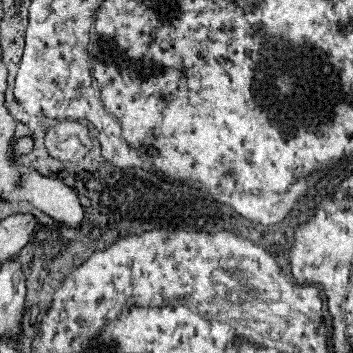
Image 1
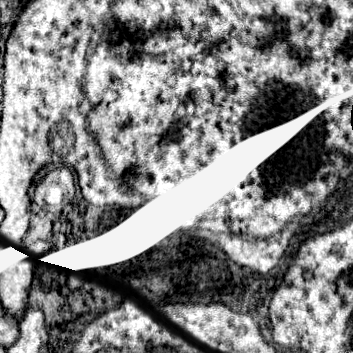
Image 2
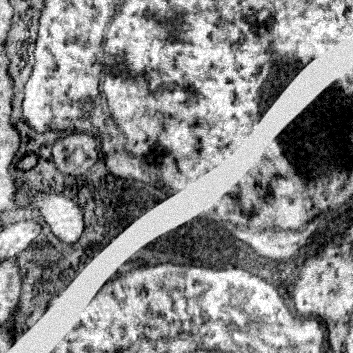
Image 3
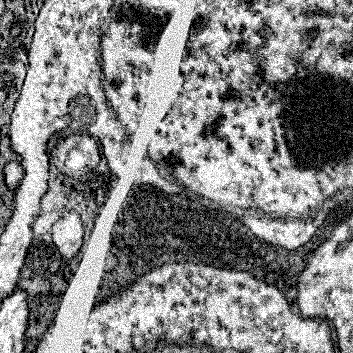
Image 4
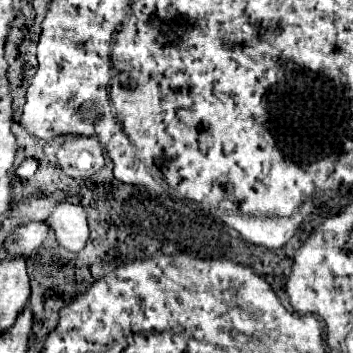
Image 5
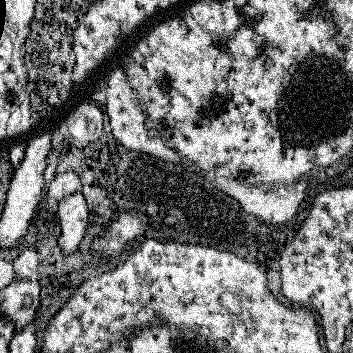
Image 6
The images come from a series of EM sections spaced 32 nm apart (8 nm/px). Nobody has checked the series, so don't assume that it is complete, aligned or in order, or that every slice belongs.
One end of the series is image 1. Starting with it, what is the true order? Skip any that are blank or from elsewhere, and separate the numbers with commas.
1, 3, 5, 4, 2, 6

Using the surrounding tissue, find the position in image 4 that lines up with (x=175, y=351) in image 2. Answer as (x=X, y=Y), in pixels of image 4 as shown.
(x=184, y=344)

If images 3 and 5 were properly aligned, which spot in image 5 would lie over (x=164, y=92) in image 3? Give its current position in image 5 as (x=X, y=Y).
(x=169, y=98)

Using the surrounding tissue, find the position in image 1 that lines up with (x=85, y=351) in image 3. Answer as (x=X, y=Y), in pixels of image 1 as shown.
(x=78, y=323)

